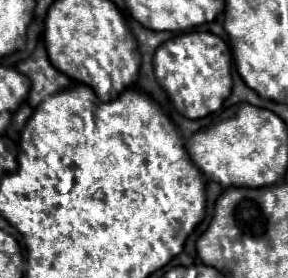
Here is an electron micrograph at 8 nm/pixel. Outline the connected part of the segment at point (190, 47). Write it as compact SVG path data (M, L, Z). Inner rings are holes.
M186 32L178 34L158 46L154 54L156 82L170 96L174 108L190 118L198 120L212 112L218 112L224 100L232 92L232 56L226 42L212 32Z

